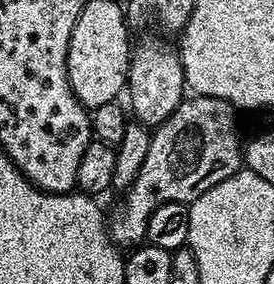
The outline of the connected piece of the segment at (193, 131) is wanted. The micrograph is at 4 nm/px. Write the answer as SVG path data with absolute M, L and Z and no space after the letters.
M185 97L184 101L174 108L174 112L160 126L151 131L150 152L146 152L146 160L142 160L142 168L134 180L134 184L123 195L124 211L120 214L120 223L111 227L113 243L117 247L135 248L146 239L146 228L154 208L167 202L183 202L190 204L206 188L214 188L214 184L222 184L222 180L237 177L242 170L242 138L236 131L236 118L231 102L223 102L221 98Z

